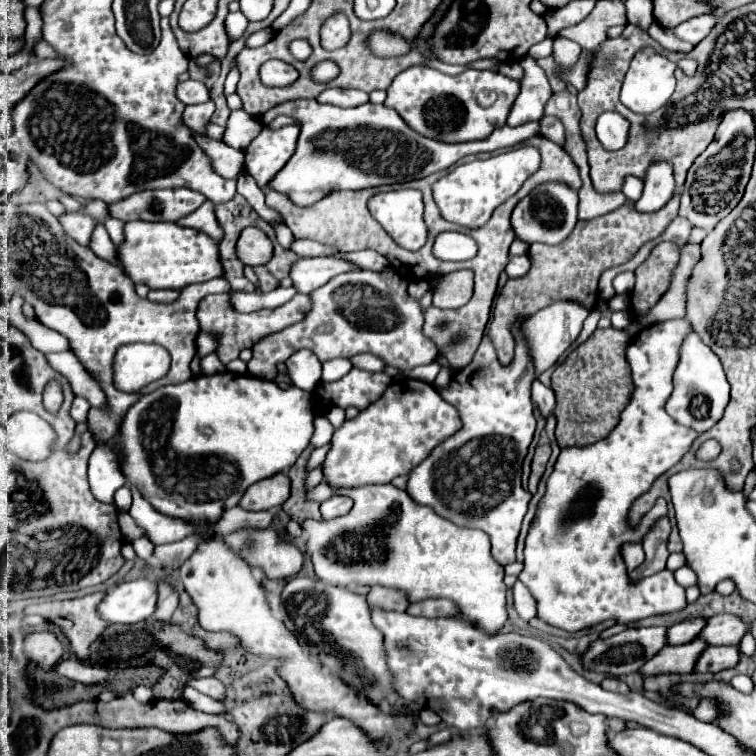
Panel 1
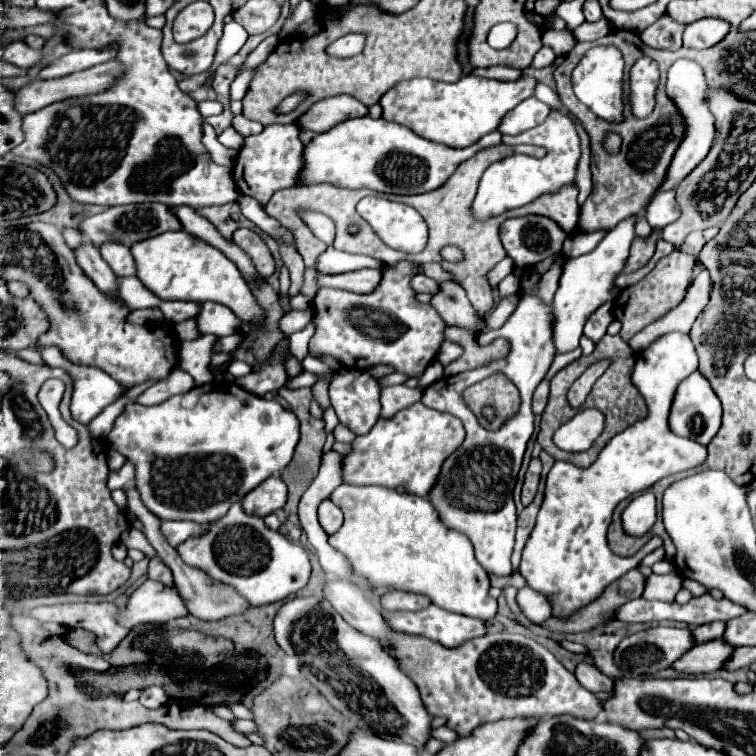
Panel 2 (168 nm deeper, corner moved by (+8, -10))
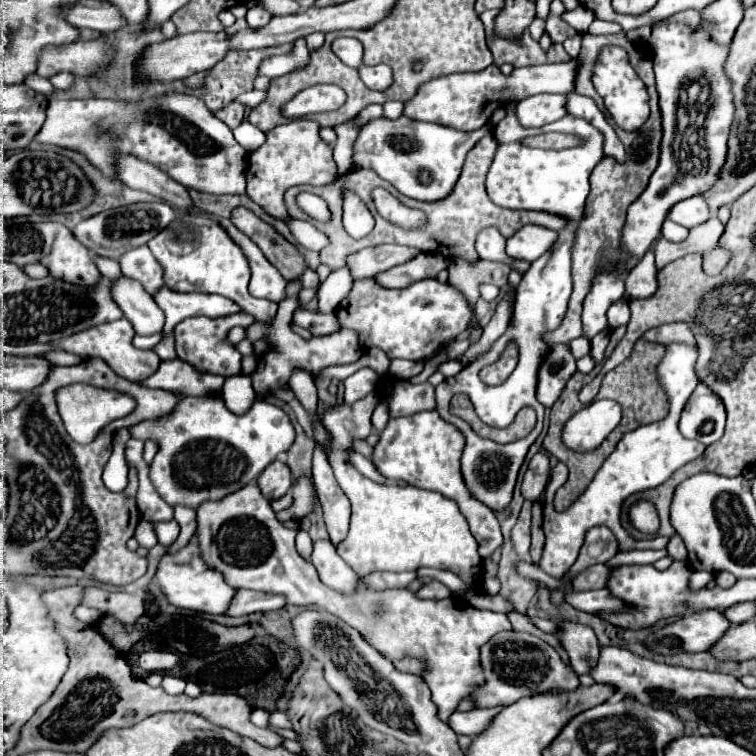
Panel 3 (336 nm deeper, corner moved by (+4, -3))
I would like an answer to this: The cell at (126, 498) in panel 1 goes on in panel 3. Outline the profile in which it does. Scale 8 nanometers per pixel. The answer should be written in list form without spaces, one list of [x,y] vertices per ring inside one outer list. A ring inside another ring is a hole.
[[[119,429],[113,441],[113,455],[103,471],[103,483],[111,491],[123,491],[127,487],[127,463],[125,463],[125,443],[131,439],[129,429]]]

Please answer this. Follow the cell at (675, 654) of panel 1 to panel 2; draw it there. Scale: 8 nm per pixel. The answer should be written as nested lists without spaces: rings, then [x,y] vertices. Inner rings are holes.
[[[721,638],[717,640],[709,640],[703,644],[695,644],[695,648],[691,648],[689,652],[685,652],[681,658],[677,658],[671,668],[677,672],[685,672],[685,674],[709,674],[715,672],[723,666],[723,660],[727,660],[727,656],[731,656],[733,648],[723,644]]]

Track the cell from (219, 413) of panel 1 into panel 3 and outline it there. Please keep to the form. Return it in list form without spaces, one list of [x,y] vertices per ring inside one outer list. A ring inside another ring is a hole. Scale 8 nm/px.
[[[221,395],[183,399],[173,413],[131,427],[131,435],[141,441],[159,441],[161,449],[151,463],[151,481],[171,507],[187,505],[193,509],[207,499],[225,497],[253,483],[295,441],[295,429],[279,407],[255,401],[245,415],[235,415],[225,407]]]

